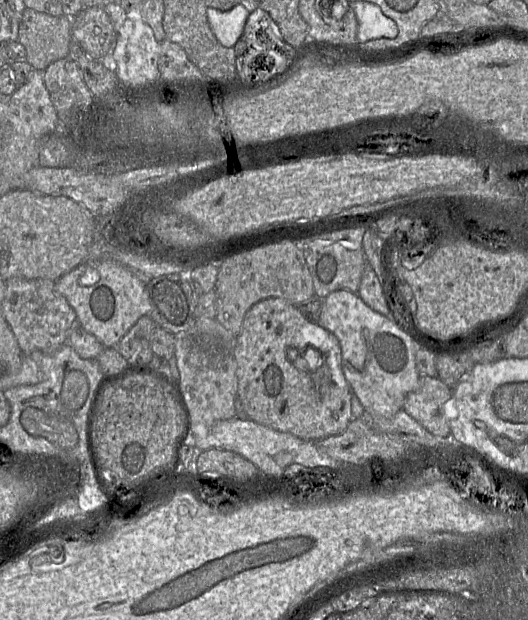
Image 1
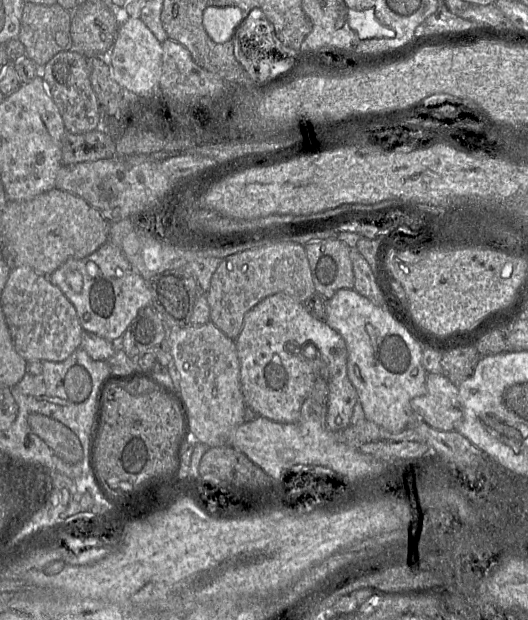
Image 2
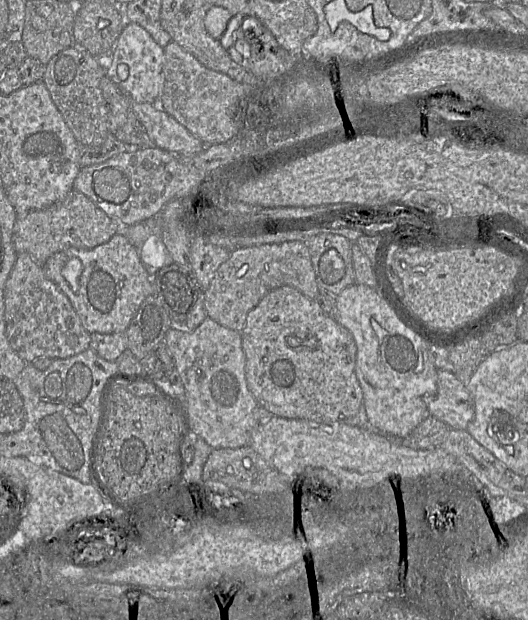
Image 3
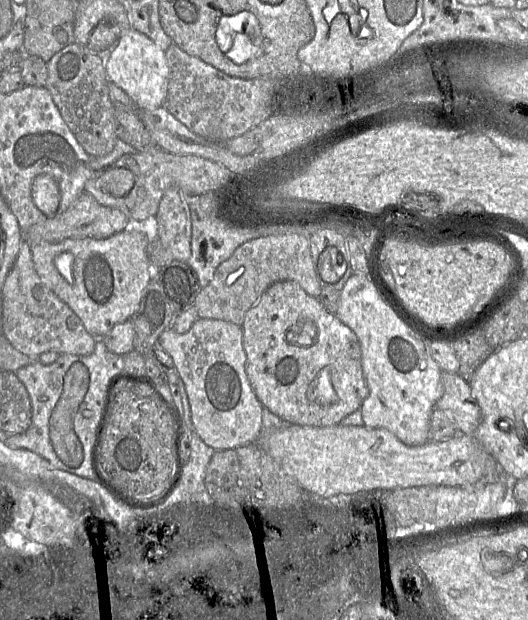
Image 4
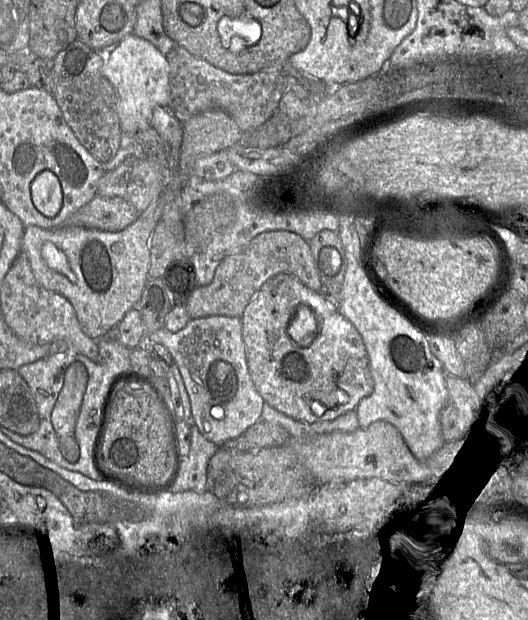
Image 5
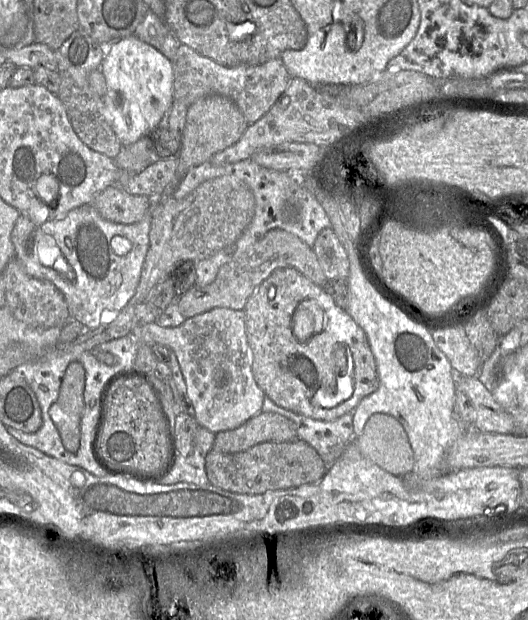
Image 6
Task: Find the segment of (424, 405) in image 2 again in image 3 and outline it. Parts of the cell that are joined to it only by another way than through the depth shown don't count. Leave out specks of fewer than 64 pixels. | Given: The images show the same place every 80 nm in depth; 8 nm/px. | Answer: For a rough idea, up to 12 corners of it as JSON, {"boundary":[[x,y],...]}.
{"boundary":[[438,370],[428,415],[466,430],[474,402],[453,372]]}

